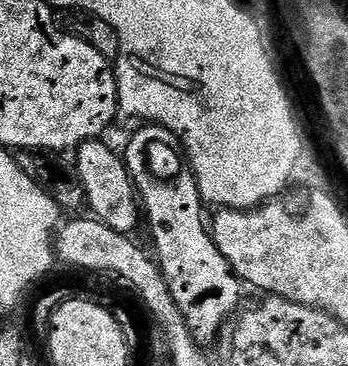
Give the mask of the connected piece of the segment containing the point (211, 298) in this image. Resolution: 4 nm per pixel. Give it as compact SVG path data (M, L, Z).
M144 123L137 129L140 130L122 149L122 156L128 166L128 174L136 184L142 213L156 244L155 260L170 287L170 295L174 295L174 303L178 305L186 327L192 332L192 338L198 343L215 342L221 336L224 320L233 316L232 309L241 308L241 282L212 241L206 217L204 221L206 205L200 200L196 176L192 174L192 166L188 164L180 138L161 125Z

